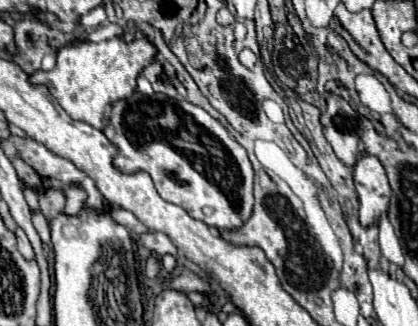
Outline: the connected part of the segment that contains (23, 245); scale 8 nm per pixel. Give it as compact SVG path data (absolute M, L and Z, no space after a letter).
M16 228L16 240L18 240L18 250L20 250L20 254L22 254L28 262L32 262L32 260L34 260L34 252L32 252L32 246L30 246L24 230Z

